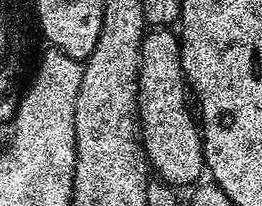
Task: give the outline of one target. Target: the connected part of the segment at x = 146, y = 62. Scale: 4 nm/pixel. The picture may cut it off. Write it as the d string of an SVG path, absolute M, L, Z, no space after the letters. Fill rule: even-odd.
M153 27L141 39L141 66L137 68L137 116L144 160L148 168L153 169L160 180L168 185L182 187L192 186L200 173L205 169L205 150L201 144L201 130L198 122L189 114L187 97L187 82L185 73L181 70L181 42L178 34L169 27Z

